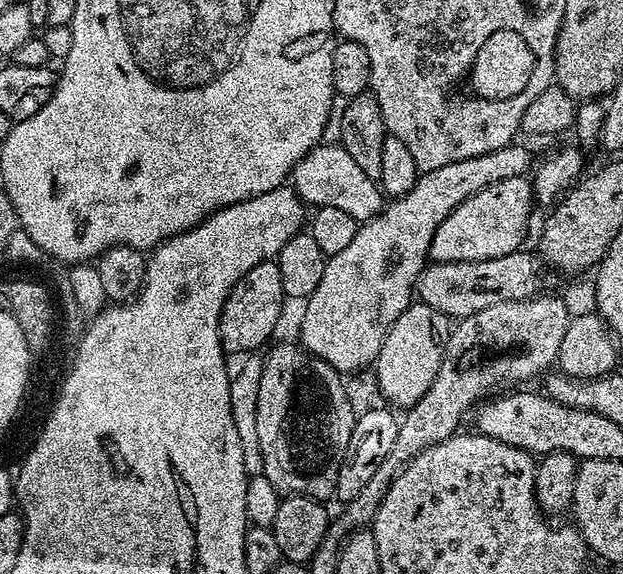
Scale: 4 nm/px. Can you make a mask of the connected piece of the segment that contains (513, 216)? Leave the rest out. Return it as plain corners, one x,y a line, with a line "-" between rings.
526,177
489,184
489,188
457,204
457,208
453,208
453,212
449,212
445,220
441,220
431,240
430,261
476,262
512,254
524,245
523,237
527,234
531,206
535,205
535,191

